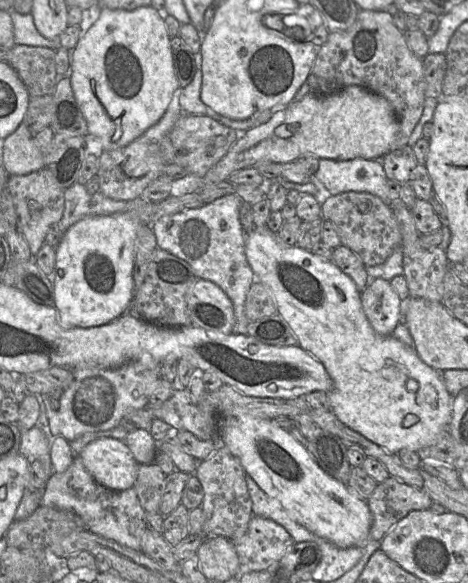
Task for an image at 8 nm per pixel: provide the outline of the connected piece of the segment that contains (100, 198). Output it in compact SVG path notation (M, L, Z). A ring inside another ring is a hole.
M78 182L65 189L64 199L64 212L58 222L60 239L79 220L89 216L114 215L126 206L125 201L110 199L99 191L90 194L85 186Z

